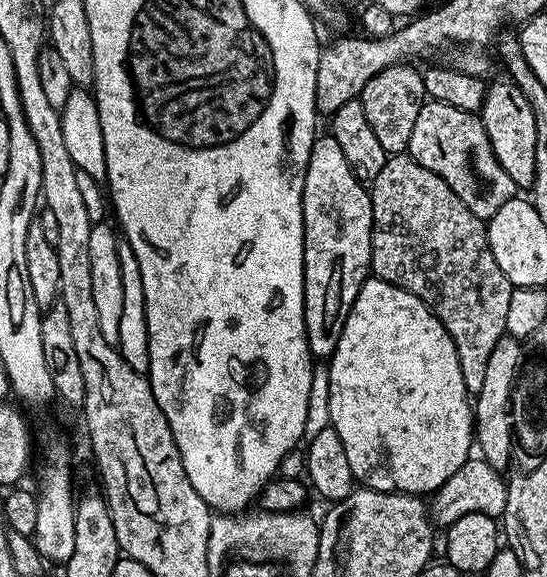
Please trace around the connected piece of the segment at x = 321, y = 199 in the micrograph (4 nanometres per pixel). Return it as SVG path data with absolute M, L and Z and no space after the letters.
M331 133L317 138L306 165L304 182L304 324L313 360L331 360L338 337L365 279L369 278L372 196L354 177Z

